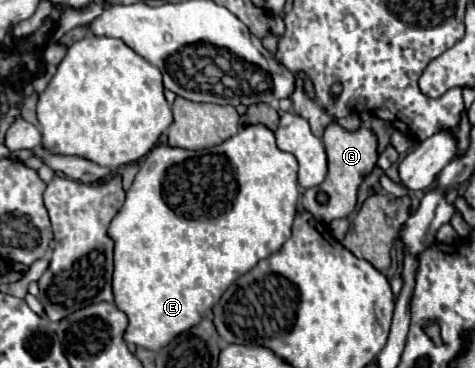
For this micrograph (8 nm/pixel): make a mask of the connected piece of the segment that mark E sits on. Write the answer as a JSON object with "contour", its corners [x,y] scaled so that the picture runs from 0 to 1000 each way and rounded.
{"contour":[[[547,334],[518,340],[493,372],[484,372],[480,383],[446,405],[396,410],[396,405],[358,399],[358,394],[333,394],[328,405],[320,405],[295,443],[295,465],[278,508],[265,519],[265,546],[227,617],[227,639],[240,655],[240,753],[236,753],[240,823],[269,861],[269,894],[261,905],[261,927],[324,954],[324,948],[349,943],[349,932],[358,932],[366,910],[392,899],[392,889],[408,889],[408,878],[421,878],[434,845],[442,845],[451,823],[459,823],[459,813],[467,807],[467,791],[476,791],[476,780],[484,780],[484,769],[493,769],[501,747],[522,742],[547,704],[560,704],[573,688],[589,682],[594,660],[611,649],[615,601],[623,584],[623,552],[627,552],[627,438],[615,416],[598,416],[581,399],[577,361],[560,340],[547,340]]]}

